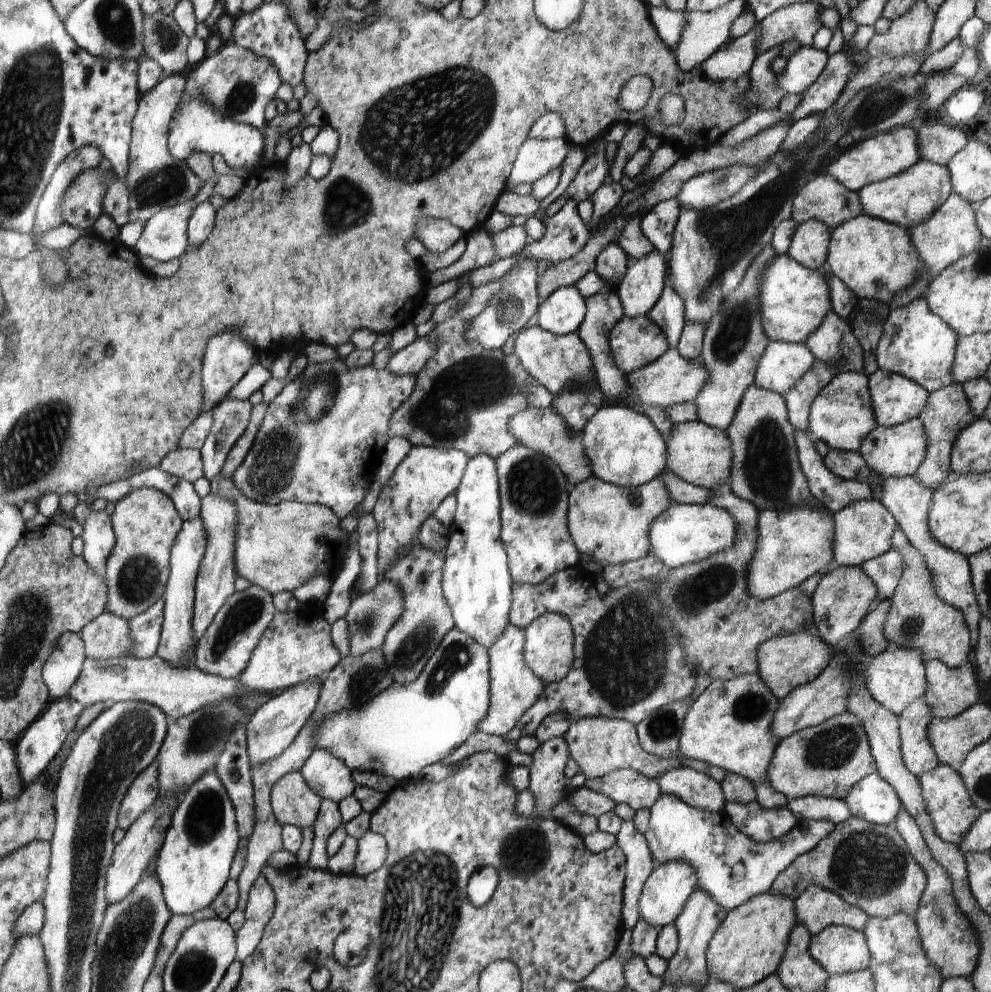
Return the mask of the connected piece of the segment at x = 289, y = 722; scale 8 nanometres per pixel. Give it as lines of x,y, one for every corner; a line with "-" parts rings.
311,677
300,684
289,687
274,695
264,706
260,706
247,721
248,755
251,768
263,765
264,762
275,760
288,746
292,744
298,732
312,717
315,707
319,703
319,695
324,677

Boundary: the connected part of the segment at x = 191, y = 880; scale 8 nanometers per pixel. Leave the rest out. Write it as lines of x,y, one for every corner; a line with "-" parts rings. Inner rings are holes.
216,770
208,772
187,793
185,800
177,809
172,825
165,836
164,847
159,854
157,876
163,883
165,898
173,915
195,915
214,904
216,898
219,898
227,888
228,882
232,880
231,871
242,842
244,840
239,830
239,816
232,796
220,774

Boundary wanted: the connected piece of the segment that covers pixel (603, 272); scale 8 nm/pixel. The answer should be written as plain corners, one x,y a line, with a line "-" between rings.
617,243
608,244
599,251
595,261
595,271
609,281
606,290
615,290
620,281
626,276
630,259

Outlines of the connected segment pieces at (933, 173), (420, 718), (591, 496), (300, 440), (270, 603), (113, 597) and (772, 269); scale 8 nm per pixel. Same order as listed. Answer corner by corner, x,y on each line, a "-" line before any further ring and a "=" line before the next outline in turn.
920,158
919,163
888,178
865,185
858,190
863,213
874,219
895,223
897,226
910,228
929,220
947,201
954,192
951,174
947,166
938,165
=
451,629
414,683
397,686
394,682
367,705
326,718
317,731
316,749
325,749
335,757
338,756
355,773
377,773
398,783
417,778
421,775
422,768
442,762
448,754
463,746
485,718
491,696
487,650
470,635
=
592,475
586,481
581,481
578,485
570,487
567,505
567,530
580,558
586,556
588,561
594,561
603,568
609,565
625,564
648,556
651,548
650,528
654,524
654,520
666,512
671,504
670,492
660,478
648,482
647,485
633,488
606,483
=
338,357
333,360
325,361
324,363
308,362
304,372
300,376
296,376
294,380
290,380
284,384
282,391
268,404
263,422
260,424
252,449
248,452
246,462
236,472
233,477
238,487
255,502
265,503
266,505
276,505
283,501
297,501
298,503
318,504
327,507
334,512
340,520
351,515
357,515
357,531
359,533
359,552
362,558
361,572
358,573
358,578
354,584
356,594
364,593
374,588
375,584
380,580
377,576
377,550
379,546
378,527
375,522
375,516
371,513
361,513
360,508
363,502
367,499
367,495
371,491
371,486
374,484
374,478
384,456
384,446
388,442
390,434
390,421
397,409
414,393
416,385
416,376
414,375
396,375
386,366
384,369
376,369
373,365
368,365
363,368
348,368
345,360
=
252,585
247,590
236,592
226,602
203,640
198,642
197,666
212,675
238,679
248,669
251,655
270,622
274,622
275,614
274,595
263,587
=
143,487
133,491
116,505
112,519
117,535
117,544
107,563
109,598
107,611
132,621
151,610
166,594
171,579
171,559
179,535
183,532
183,516
175,500
163,491
=
787,253
776,254
775,260
763,271
759,302
762,303
762,326
770,341
804,343
832,310
825,277
819,270
799,264

